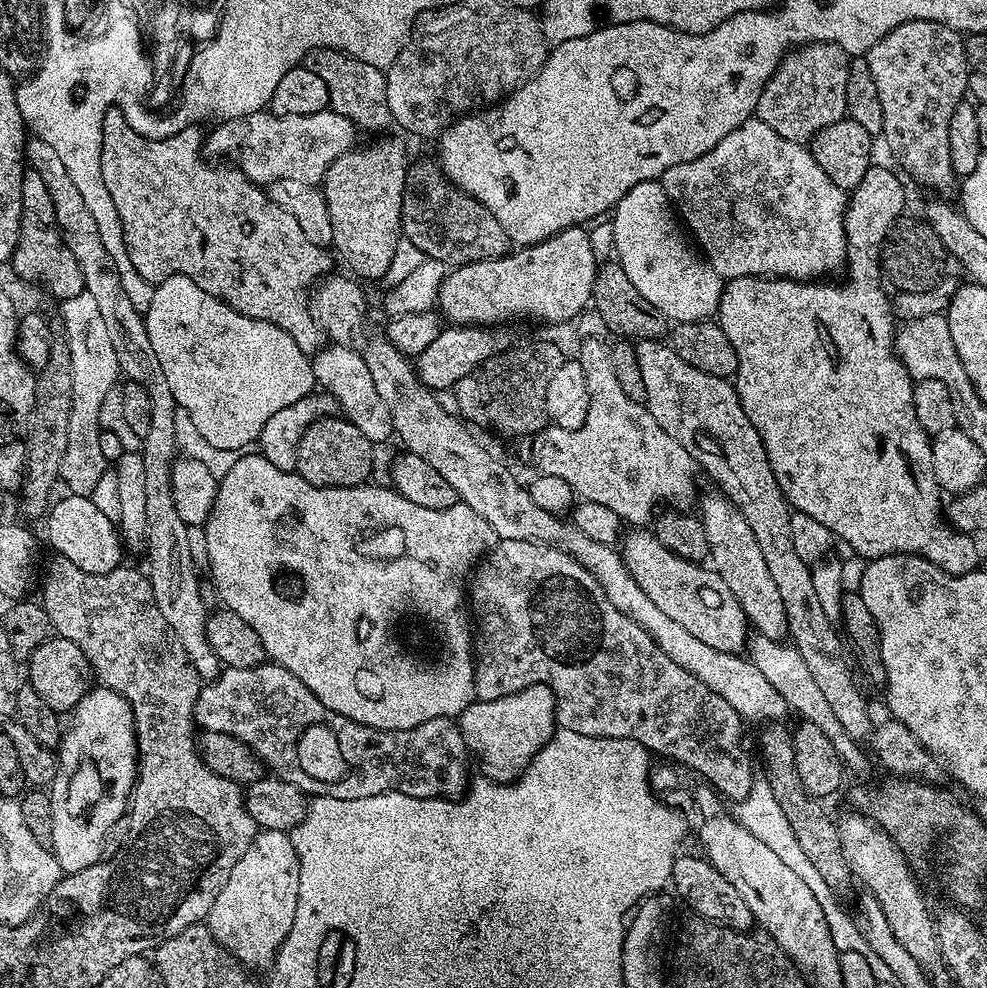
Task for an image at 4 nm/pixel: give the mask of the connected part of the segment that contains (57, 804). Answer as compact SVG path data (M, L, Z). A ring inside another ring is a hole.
M94 686L78 702L78 706L73 708L70 713L72 725L67 725L66 731L61 735L60 747L58 749L58 759L56 762L56 776L53 777L50 785L50 795L52 798L52 809L54 810L54 834L52 835L51 851L56 854L56 861L61 873L81 872L90 866L100 863L104 856L104 839L106 834L112 831L114 822L118 822L120 816L125 815L126 809L130 804L130 797L133 788L136 786L138 775L138 749L136 747L136 724L132 720L132 708L128 705L128 700L122 698L114 690L103 686Z

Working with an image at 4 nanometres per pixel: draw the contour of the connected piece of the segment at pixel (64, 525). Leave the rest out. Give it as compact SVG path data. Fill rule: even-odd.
M64 494L58 500L46 513L51 551L74 562L74 566L78 566L78 570L86 570L86 574L110 574L110 570L121 567L122 536L114 521L102 514L87 496Z

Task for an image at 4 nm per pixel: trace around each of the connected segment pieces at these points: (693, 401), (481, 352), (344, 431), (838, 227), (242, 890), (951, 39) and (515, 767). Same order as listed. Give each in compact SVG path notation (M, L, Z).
M637 340L635 345L638 367L642 369L642 383L646 386L644 404L650 414L654 414L654 422L658 422L658 426L662 426L662 430L666 430L666 434L670 434L670 438L674 438L674 442L678 442L678 446L682 446L686 454L696 460L703 475L705 472L717 484L713 485L738 509L742 518L746 518L758 546L762 549L762 559L770 570L770 578L774 578L774 583L778 585L778 595L782 598L783 608L786 609L787 639L792 647L798 650L798 654L802 654L815 684L833 708L838 722L842 722L842 730L846 730L846 734L857 742L867 741L874 731L874 719L872 720L871 714L868 713L868 700L848 669L848 660L844 657L846 646L838 633L837 625L830 618L826 618L825 612L822 611L822 605L814 591L811 567L802 562L802 558L798 558L798 550L794 550L793 509L778 486L778 478L774 478L774 470L770 470L766 446L754 422L750 422L750 418L746 418L746 410L742 410L735 383L723 376L706 374L706 370L698 370L698 366L690 366L690 362L686 362L686 358L678 358L671 343L664 340Z
M478 324L441 327L438 338L434 338L434 342L430 342L430 346L426 346L426 350L422 350L422 354L415 357L416 376L437 394L443 393L443 388L455 389L456 384L462 382L462 378L466 378L466 374L478 370L478 366L482 362L486 362L497 356L499 352L513 347L514 339L512 340L508 330L504 326L481 326Z
M343 415L324 416L314 422L310 430L306 430L306 434L302 434L302 442L298 442L296 471L302 478L306 478L306 482L319 488L353 488L355 484L365 483L371 477L368 475L372 472L372 448L373 441L368 440L366 434L362 434L362 430L358 430L358 426L344 419Z
M755 118L742 122L714 150L706 150L702 158L670 166L659 181L694 240L696 235L699 251L725 281L743 276L774 276L781 280L816 282L845 267L848 259L844 233L845 189L830 182L801 141L782 138L766 122Z
M260 830L250 842L250 850L238 858L230 870L226 886L214 898L207 926L214 938L245 968L267 969L294 925L298 903L298 854L287 832Z
M915 20L902 22L902 26L894 26L886 38L878 41L867 52L866 59L870 66L870 74L874 78L874 87L878 90L878 102L882 102L882 140L888 143L892 156L904 167L905 177L913 176L932 194L948 192L957 187L958 177L950 160L949 127L950 118L955 108L965 99L968 90L970 69L966 50L965 37L942 22Z
M545 684L526 686L506 698L473 700L458 717L460 733L471 759L480 763L483 779L494 784L511 784L556 735L556 695Z

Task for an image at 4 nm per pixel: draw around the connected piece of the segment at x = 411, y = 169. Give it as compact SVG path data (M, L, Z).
M413 159L408 165L408 175L401 208L403 237L414 243L430 260L446 266L473 264L508 255L512 239L502 230L498 218L472 196L448 183L448 175L433 159Z

